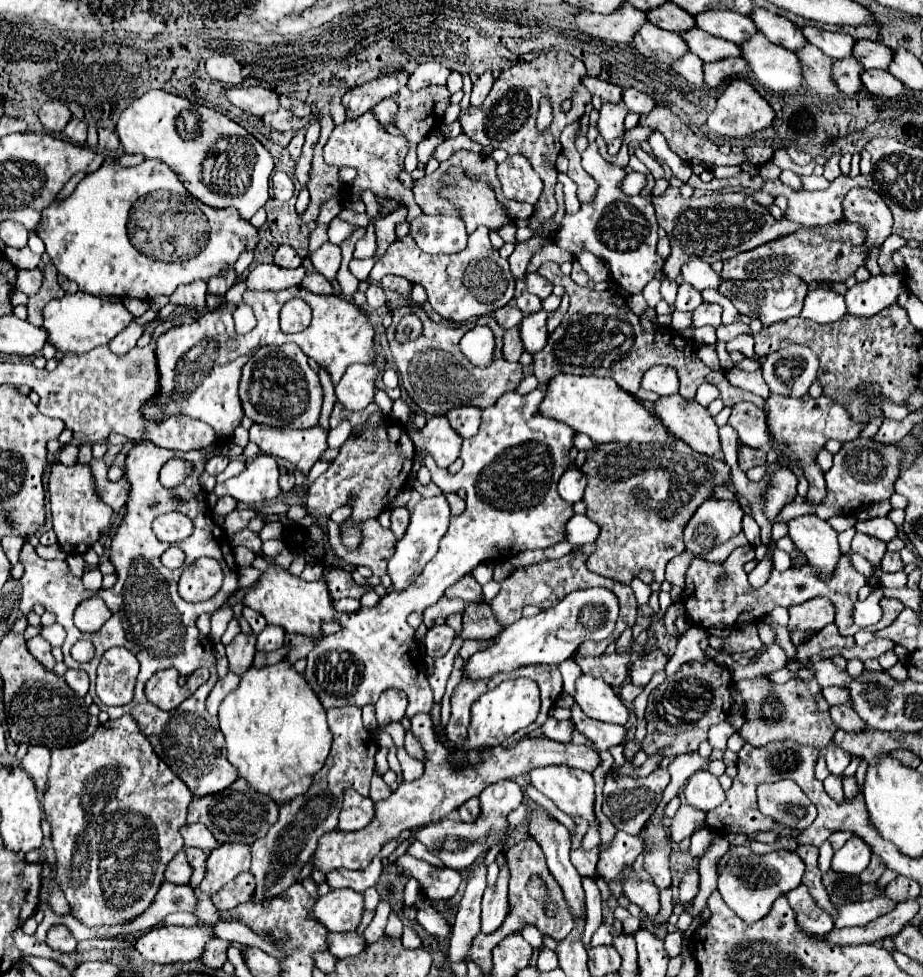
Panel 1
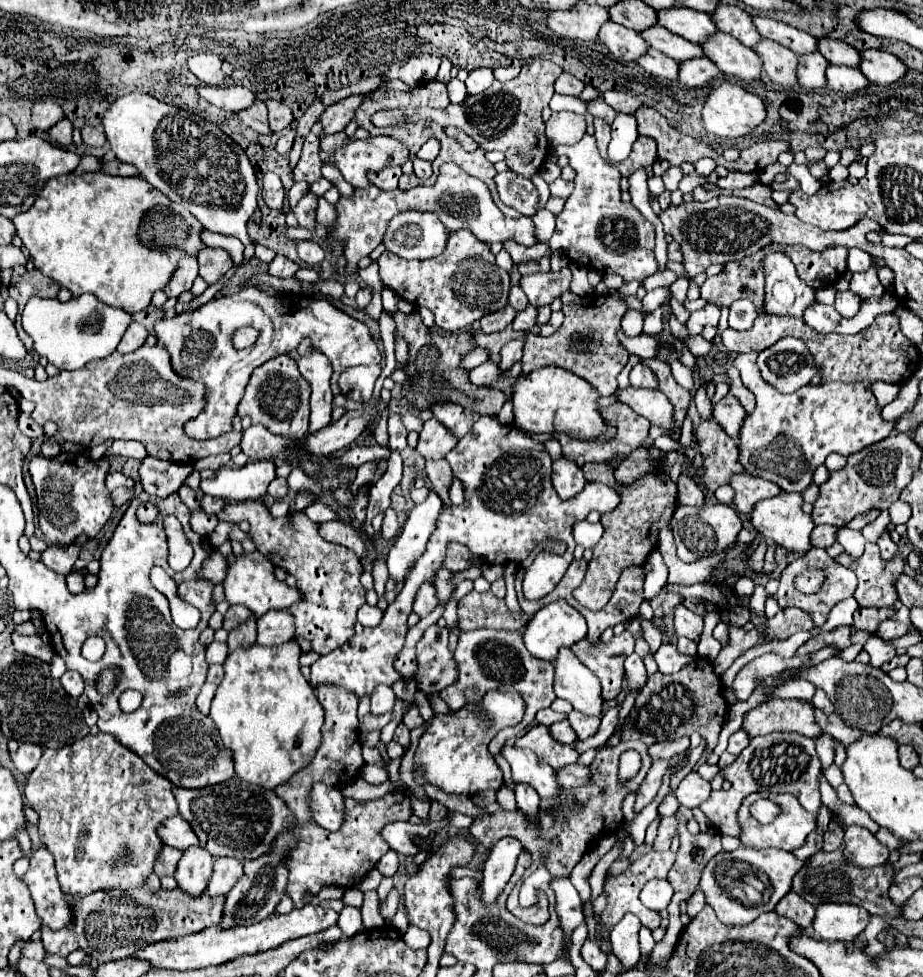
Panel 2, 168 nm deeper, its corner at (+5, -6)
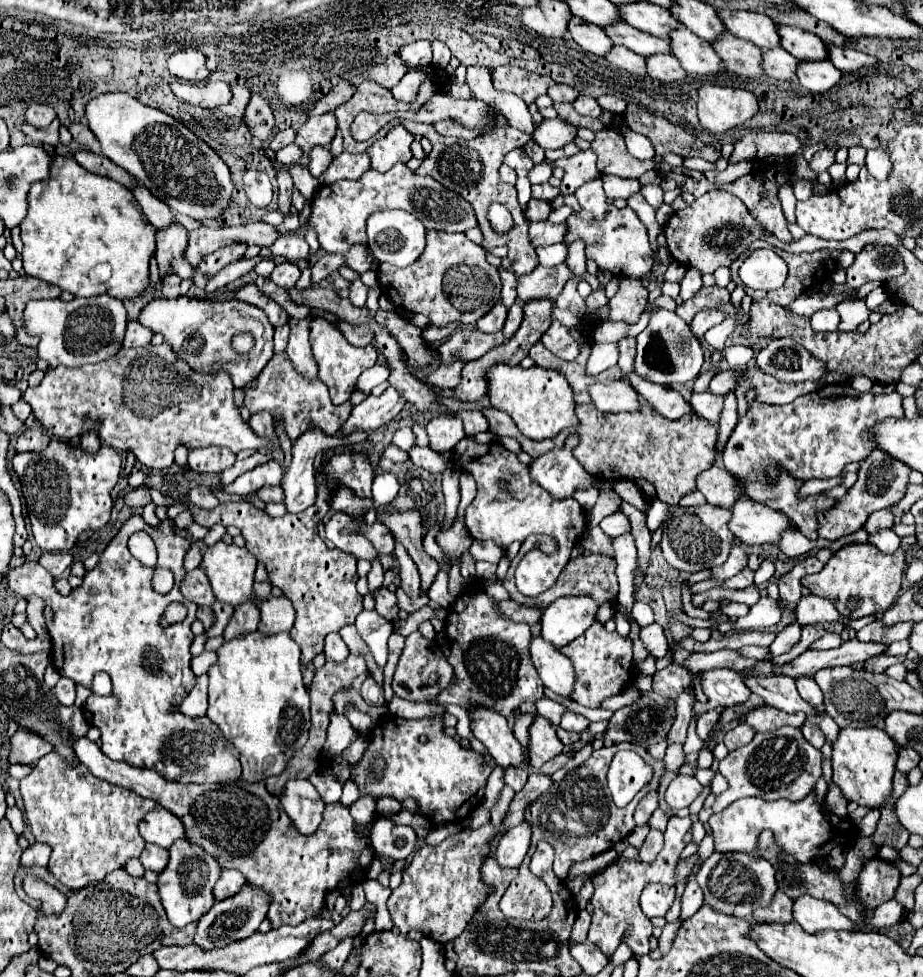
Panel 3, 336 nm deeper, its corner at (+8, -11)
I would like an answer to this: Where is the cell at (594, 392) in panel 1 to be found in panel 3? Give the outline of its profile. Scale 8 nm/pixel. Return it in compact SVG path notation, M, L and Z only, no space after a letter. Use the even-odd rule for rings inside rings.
M495 364L487 370L487 396L495 410L503 410L511 416L523 436L531 440L553 438L561 430L571 428L577 424L575 420L575 402L573 390L559 376L559 372L551 372L547 368L521 368L509 364Z

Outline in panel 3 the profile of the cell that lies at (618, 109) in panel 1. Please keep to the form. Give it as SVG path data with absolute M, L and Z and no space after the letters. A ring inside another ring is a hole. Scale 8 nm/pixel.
M579 96L575 102L573 102L573 108L581 114L581 116L591 116L591 118L597 118L601 114L601 108L597 104L595 98L589 98L589 96Z

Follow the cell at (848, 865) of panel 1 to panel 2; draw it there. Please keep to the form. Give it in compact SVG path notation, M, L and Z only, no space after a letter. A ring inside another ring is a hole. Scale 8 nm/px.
M850 825L844 831L842 853L846 857L846 863L850 863L850 865L876 867L876 865L886 863L890 851L868 829Z

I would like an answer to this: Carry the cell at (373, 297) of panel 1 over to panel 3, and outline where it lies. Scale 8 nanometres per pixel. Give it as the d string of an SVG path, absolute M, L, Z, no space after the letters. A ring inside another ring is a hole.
M355 278L349 282L349 300L353 306L363 308L367 300L367 286L361 282L361 278Z

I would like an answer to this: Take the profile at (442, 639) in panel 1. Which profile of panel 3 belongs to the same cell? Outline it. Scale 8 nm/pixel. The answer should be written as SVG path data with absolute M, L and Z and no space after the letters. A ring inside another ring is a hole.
M413 632L405 638L405 646L399 656L399 664L393 674L393 692L399 698L411 702L423 702L425 698L435 698L443 688L447 688L451 676L453 676L453 668L447 664L439 646L433 640L423 638L419 632Z

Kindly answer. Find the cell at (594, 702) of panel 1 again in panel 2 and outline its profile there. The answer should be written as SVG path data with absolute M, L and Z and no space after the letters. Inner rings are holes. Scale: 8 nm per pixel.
M562 647L558 659L554 661L556 677L554 677L554 691L560 699L572 703L576 711L588 717L602 717L602 687L600 679L584 667L578 657L568 649Z

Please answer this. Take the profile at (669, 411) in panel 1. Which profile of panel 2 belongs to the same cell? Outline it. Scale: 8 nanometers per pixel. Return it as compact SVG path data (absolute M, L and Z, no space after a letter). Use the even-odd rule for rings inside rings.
M628 387L624 391L616 391L622 403L628 403L638 415L646 417L652 425L664 431L678 431L674 421L674 405L662 391L646 391L638 387Z

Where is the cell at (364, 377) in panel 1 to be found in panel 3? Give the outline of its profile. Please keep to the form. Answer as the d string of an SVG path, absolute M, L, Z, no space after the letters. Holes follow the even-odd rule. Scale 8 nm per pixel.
M375 364L375 366L367 368L367 370L359 376L359 380L357 380L357 390L361 390L361 392L371 392L371 388L377 386L377 384L381 384L381 382L385 382L385 380L389 378L389 374L391 374L391 368L387 368L387 364Z

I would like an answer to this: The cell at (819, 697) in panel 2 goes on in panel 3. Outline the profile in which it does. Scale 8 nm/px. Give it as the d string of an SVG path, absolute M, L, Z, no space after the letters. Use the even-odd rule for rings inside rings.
M803 676L803 678L797 678L795 682L797 682L797 690L803 700L811 702L815 708L823 708L823 692L821 692L819 684L815 682L815 678Z

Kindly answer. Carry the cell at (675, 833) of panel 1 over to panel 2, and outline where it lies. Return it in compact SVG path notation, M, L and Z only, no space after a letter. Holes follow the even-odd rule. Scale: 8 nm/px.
M676 815L662 817L660 827L658 827L658 835L656 835L656 841L654 841L654 849L656 851L668 851L676 829L678 829L678 817Z

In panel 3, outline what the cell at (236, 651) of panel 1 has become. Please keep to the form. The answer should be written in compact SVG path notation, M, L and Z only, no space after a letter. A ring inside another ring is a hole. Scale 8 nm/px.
M243 602L235 606L235 612L225 628L223 638L235 638L247 632L255 632L259 626L259 608L253 602Z

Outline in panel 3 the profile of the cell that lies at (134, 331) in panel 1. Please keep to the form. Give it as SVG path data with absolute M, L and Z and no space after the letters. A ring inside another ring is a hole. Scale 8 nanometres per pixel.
M129 322L127 324L127 334L125 334L125 342L123 348L131 348L131 346L147 346L151 342L153 332L145 326L141 326L139 322Z

